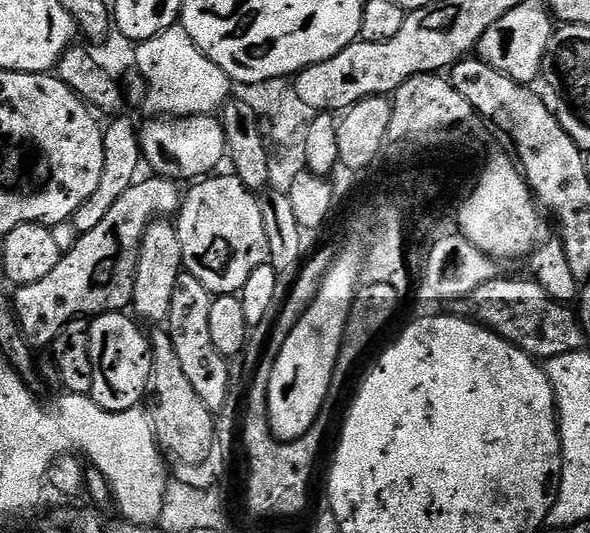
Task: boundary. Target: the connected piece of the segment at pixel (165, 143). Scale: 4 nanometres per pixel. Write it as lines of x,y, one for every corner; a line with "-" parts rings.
197,115
182,121
155,121
138,132
142,158
156,176
174,181
199,181
210,176
219,162
228,158
222,122
211,115

